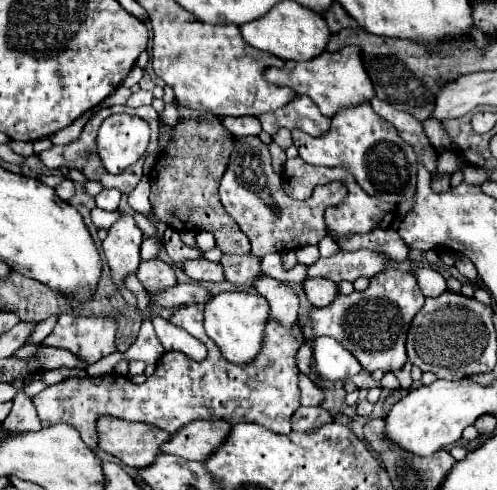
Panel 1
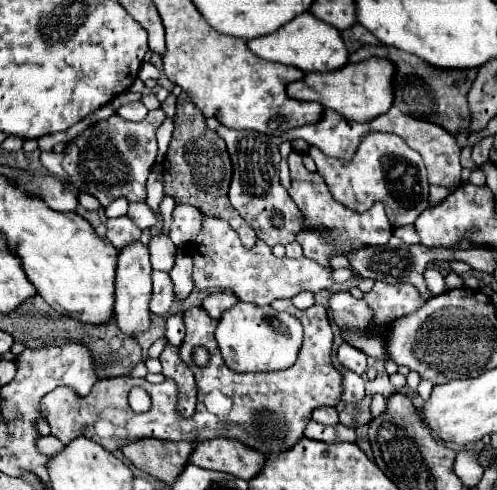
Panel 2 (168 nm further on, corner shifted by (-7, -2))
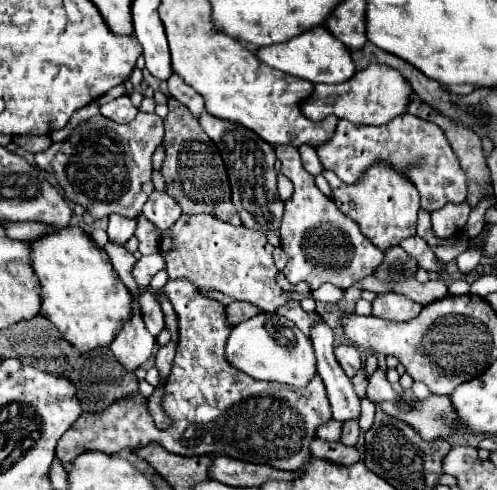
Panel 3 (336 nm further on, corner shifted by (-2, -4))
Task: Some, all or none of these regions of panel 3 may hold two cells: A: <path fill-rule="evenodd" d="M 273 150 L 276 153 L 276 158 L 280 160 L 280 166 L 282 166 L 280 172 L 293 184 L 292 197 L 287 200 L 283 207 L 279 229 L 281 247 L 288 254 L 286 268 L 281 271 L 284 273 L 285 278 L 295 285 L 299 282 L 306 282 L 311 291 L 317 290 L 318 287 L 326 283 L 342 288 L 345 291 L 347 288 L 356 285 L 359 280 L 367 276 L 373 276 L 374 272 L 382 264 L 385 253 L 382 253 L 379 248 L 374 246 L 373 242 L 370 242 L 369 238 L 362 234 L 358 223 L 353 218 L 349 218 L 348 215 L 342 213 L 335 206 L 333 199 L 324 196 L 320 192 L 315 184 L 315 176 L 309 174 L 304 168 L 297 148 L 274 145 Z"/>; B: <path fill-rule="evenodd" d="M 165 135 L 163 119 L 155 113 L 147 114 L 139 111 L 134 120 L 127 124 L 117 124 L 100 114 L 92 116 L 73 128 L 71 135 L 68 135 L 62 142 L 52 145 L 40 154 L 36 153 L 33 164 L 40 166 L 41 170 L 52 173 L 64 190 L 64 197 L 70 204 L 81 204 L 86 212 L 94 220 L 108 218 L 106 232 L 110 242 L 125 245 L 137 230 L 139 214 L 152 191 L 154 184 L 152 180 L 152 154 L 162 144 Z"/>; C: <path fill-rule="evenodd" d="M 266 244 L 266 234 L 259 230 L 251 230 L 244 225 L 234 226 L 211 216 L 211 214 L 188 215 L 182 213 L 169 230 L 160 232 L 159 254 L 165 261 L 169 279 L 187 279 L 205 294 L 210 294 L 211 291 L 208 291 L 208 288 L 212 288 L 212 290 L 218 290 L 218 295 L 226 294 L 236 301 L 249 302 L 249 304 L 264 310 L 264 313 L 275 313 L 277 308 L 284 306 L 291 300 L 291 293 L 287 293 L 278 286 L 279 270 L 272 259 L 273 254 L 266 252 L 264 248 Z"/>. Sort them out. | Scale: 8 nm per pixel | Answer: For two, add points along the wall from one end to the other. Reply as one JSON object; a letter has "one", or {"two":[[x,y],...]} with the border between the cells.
{"A":"one","B":{"two":[[109,218],[112,213],[137,218]]},"C":"one"}

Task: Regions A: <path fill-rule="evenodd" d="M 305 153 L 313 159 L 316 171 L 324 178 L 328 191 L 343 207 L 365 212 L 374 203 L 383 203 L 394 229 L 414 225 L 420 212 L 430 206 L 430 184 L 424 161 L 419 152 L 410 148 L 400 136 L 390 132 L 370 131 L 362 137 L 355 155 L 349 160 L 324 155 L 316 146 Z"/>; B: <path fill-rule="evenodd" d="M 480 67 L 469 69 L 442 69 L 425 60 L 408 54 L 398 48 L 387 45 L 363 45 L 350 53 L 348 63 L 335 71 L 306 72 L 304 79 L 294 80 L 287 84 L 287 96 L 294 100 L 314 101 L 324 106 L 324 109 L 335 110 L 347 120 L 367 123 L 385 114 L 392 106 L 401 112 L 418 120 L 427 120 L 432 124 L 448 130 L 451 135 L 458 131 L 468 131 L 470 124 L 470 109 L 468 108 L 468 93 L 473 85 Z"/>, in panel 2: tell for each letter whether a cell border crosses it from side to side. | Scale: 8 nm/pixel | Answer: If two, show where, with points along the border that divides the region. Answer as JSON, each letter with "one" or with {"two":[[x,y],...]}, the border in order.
{"A":"one","B":{"two":[[348,63],[373,55],[388,59],[394,67],[391,78],[392,105]]}}

